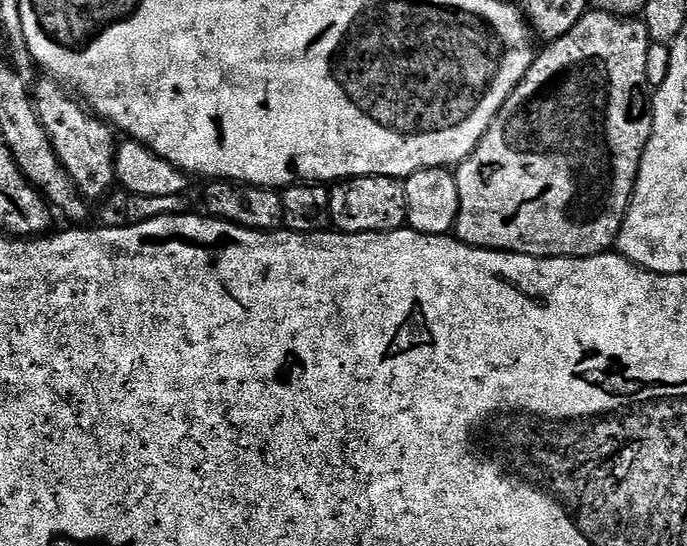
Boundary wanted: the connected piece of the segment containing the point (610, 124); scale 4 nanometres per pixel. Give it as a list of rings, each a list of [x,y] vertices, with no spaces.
[[[590,10],[580,19],[578,26],[562,38],[551,41],[545,52],[541,51],[536,61],[526,70],[526,78],[506,98],[502,110],[490,122],[490,130],[478,142],[478,146],[455,169],[458,186],[458,218],[454,235],[457,240],[471,248],[487,248],[493,252],[517,252],[523,256],[599,256],[609,251],[616,243],[620,232],[620,223],[628,212],[628,203],[632,201],[632,191],[636,188],[638,170],[646,142],[650,142],[652,133],[652,109],[650,107],[650,87],[646,76],[646,58],[650,41],[643,19],[615,16]]]

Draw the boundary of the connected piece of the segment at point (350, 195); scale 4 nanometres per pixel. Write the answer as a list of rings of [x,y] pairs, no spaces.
[[[354,176],[331,185],[331,227],[346,234],[367,232],[393,232],[405,227],[408,222],[408,203],[404,185],[391,176]]]

